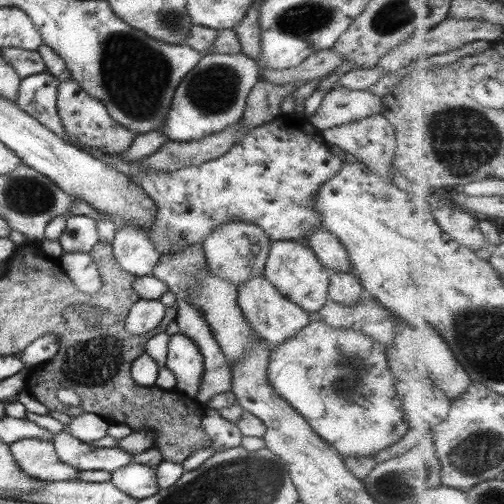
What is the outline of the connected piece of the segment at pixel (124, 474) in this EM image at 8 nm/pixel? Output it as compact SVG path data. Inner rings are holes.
M133 462L111 472L109 481L117 490L137 501L154 496L159 490L155 484L154 467Z

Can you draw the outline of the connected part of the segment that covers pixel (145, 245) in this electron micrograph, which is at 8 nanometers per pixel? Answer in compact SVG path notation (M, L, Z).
M131 226L115 231L109 245L120 268L134 277L151 275L161 255L146 234L133 230Z

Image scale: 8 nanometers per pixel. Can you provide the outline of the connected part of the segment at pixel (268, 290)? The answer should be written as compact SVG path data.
M257 275L245 279L236 287L236 303L241 309L241 314L253 332L269 346L283 343L287 339L295 336L299 329L307 326L312 319L312 315L306 313L297 304L287 300L281 293L265 279L264 275Z

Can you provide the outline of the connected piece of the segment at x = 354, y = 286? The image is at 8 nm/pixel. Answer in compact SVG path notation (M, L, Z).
M328 271L329 286L327 298L339 305L355 305L363 298L364 291L358 278L353 273Z

